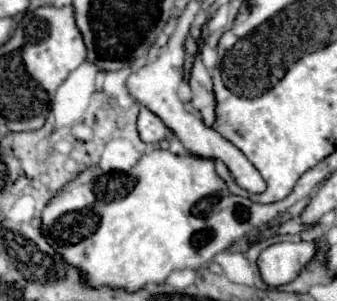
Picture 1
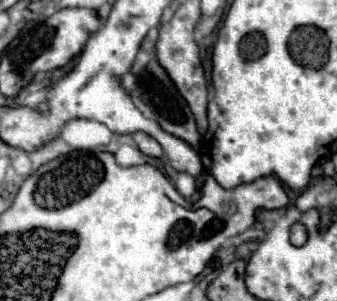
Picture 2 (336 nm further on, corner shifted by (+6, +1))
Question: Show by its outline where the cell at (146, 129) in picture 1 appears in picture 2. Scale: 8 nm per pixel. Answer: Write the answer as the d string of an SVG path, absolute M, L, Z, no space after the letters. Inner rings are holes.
M134 132L132 138L134 138L136 146L138 146L144 154L154 156L154 158L160 158L160 156L162 156L162 146L160 146L152 136L148 136L148 134L144 134L144 132Z

